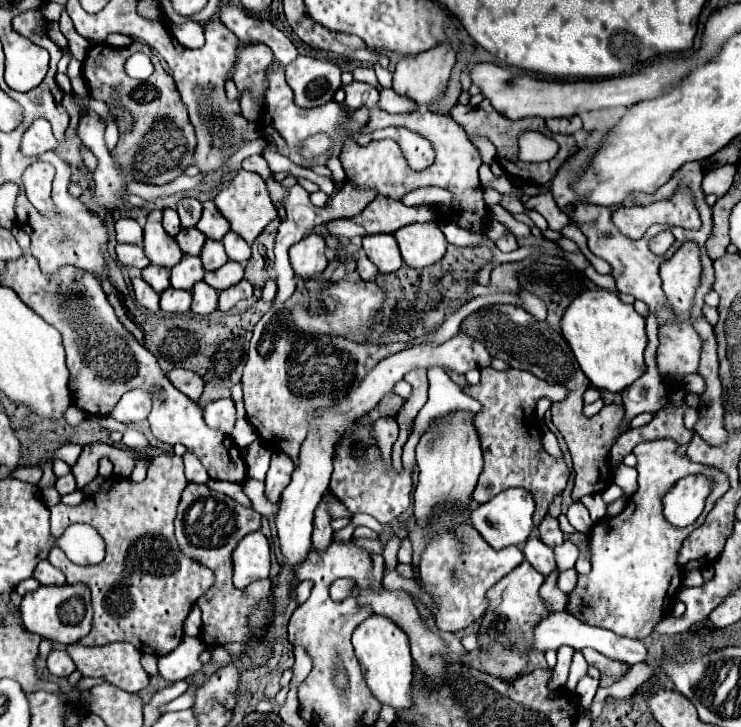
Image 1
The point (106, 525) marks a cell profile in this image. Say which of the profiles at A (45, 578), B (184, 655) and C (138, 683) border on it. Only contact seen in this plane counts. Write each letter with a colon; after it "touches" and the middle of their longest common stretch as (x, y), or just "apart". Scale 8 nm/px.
A: touches (59, 570)
B: touches (173, 649)
C: touches (111, 643)

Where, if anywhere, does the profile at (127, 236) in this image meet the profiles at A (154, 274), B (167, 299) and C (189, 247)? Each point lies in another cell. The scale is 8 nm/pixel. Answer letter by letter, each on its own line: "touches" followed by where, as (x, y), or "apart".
A: apart
B: apart
C: apart

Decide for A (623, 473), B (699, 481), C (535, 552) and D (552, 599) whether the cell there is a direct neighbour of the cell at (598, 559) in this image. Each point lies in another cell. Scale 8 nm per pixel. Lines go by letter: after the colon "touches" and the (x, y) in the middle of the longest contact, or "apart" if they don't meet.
A: touches (637, 483)
B: touches (676, 482)
C: apart
D: touches (567, 601)

